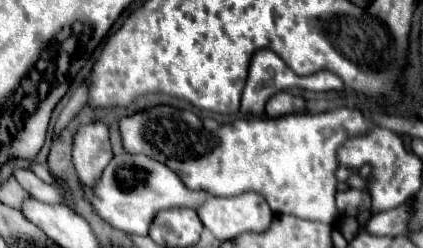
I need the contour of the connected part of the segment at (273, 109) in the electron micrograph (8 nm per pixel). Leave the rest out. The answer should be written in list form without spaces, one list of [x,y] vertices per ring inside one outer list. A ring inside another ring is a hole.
[[[287,92],[275,94],[267,102],[267,108],[265,108],[265,114],[269,118],[279,118],[279,116],[285,116],[285,114],[295,114],[295,112],[307,112],[305,100],[297,98],[297,96],[291,96]]]

